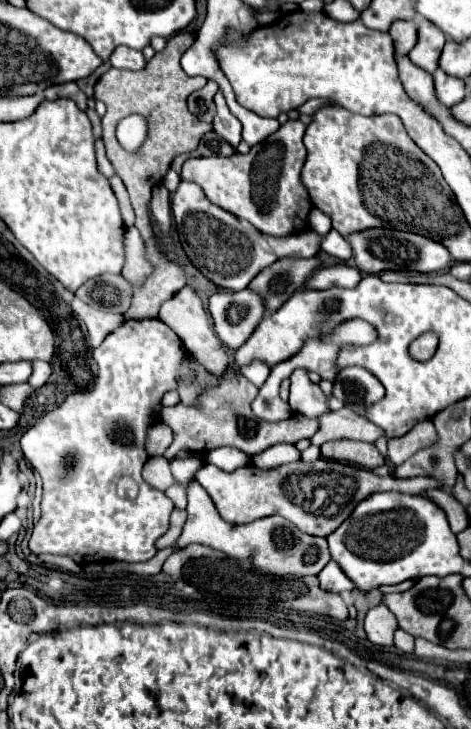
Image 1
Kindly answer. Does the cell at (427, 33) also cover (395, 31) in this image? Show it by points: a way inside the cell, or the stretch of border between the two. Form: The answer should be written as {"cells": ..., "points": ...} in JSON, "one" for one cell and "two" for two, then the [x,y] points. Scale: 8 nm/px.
{"cells":"two","points":[[408,56],[408,53],[414,48],[414,45],[416,45],[418,40],[417,21]]}

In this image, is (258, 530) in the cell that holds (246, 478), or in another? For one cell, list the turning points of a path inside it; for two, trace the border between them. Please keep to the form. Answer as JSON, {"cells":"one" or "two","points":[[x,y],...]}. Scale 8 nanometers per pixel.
{"cells":"two","points":[[210,495],[220,517],[232,525],[247,525],[258,519],[279,515],[291,521],[298,529]]}

